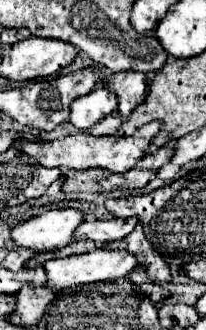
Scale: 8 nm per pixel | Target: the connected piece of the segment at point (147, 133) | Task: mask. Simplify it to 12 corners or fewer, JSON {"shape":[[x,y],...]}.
{"shape":[[161,121],[131,137],[77,133],[21,151],[45,167],[133,169]]}

